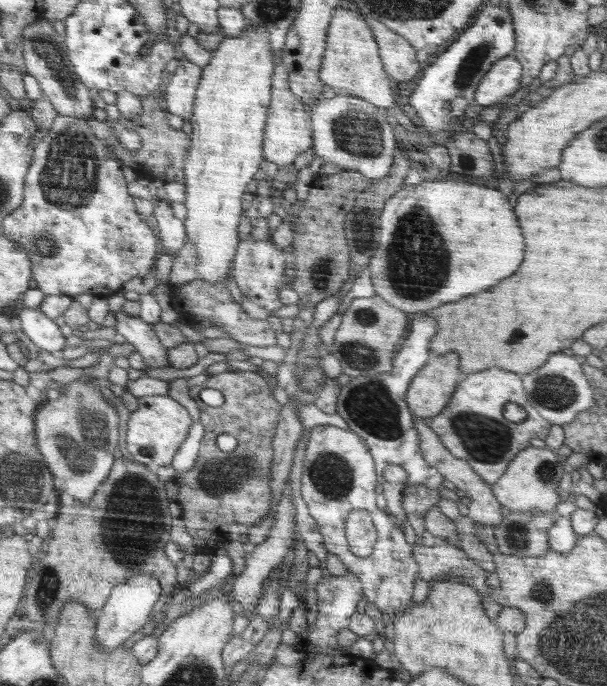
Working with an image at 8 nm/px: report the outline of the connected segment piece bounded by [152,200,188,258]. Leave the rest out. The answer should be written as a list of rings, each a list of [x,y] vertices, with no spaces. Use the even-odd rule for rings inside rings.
[[[153,201],[153,216],[155,217],[154,226],[160,232],[160,243],[163,244],[165,253],[170,253],[174,258],[178,251],[188,241],[185,232],[185,222],[178,219],[170,203],[165,201]]]

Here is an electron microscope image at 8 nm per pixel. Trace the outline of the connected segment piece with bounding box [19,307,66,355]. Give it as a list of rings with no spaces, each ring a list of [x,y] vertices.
[[[24,307],[19,317],[22,319],[24,332],[40,349],[57,355],[66,346],[58,322],[42,309]]]

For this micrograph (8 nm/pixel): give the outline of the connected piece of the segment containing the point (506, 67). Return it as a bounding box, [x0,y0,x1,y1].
[475,54,523,107]

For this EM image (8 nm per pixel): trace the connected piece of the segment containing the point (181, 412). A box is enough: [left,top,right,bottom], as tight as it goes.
[126,395,193,470]

